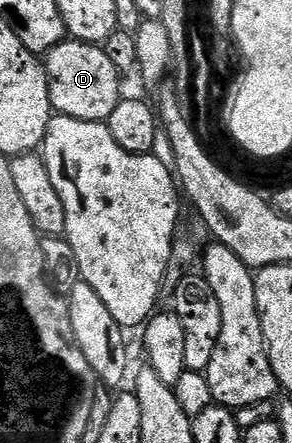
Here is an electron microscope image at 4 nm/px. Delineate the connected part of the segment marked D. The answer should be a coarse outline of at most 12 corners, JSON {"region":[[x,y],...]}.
{"region":[[69,37],[43,62],[56,114],[103,123],[123,97],[104,46]]}

